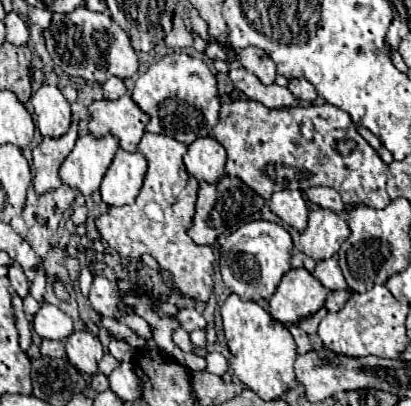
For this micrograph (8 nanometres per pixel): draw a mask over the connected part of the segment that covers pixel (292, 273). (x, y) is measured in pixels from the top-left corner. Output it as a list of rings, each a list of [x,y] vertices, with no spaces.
[[[290,269],[270,299],[270,315],[288,325],[324,307],[328,289],[306,269]]]

